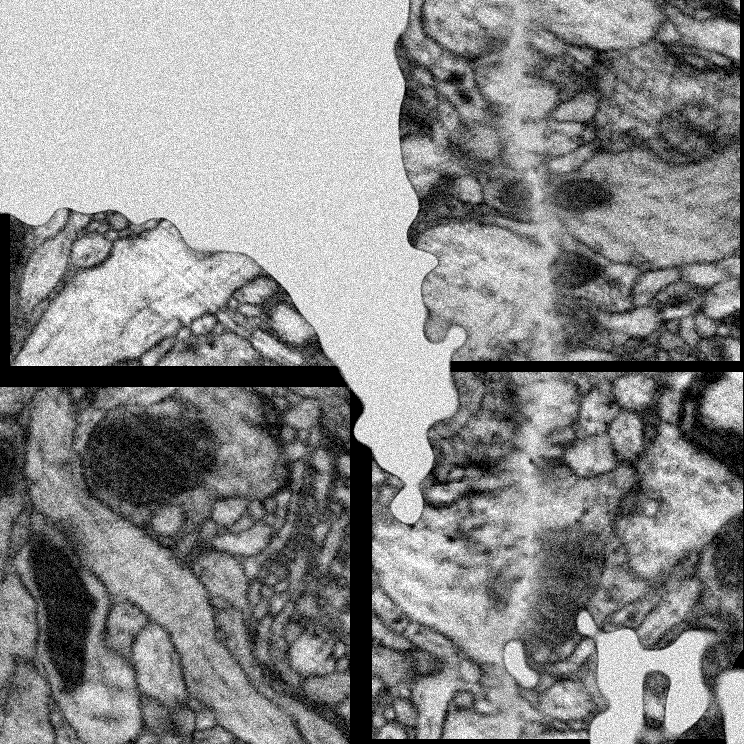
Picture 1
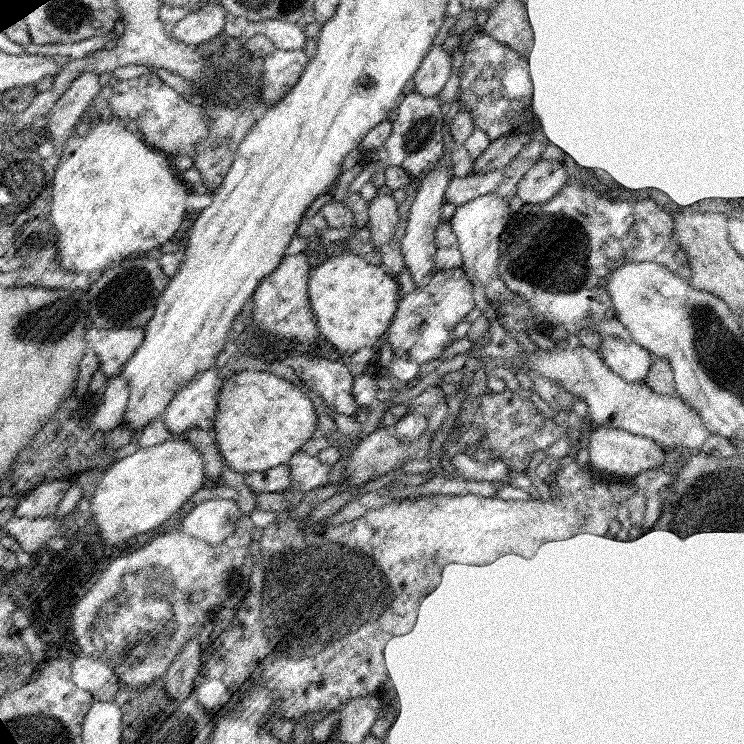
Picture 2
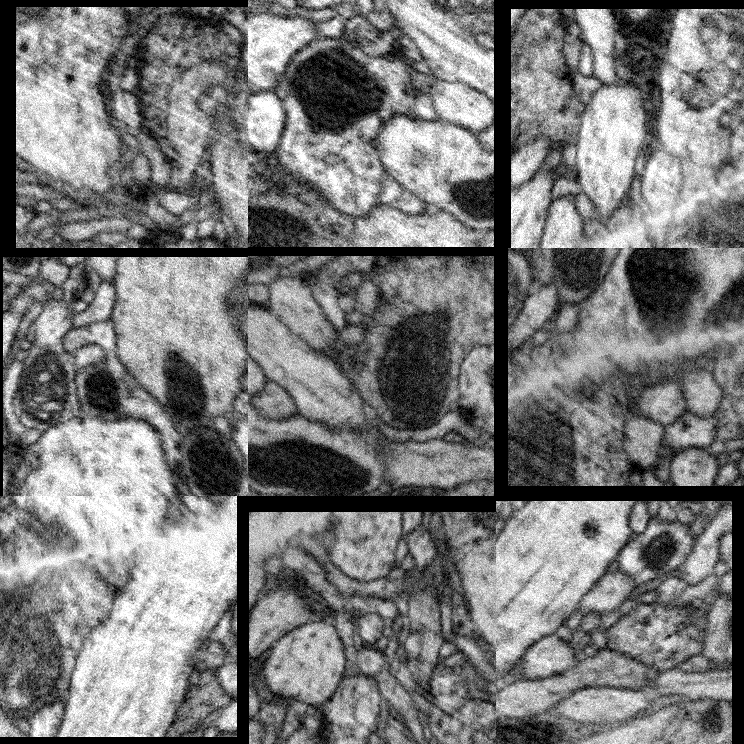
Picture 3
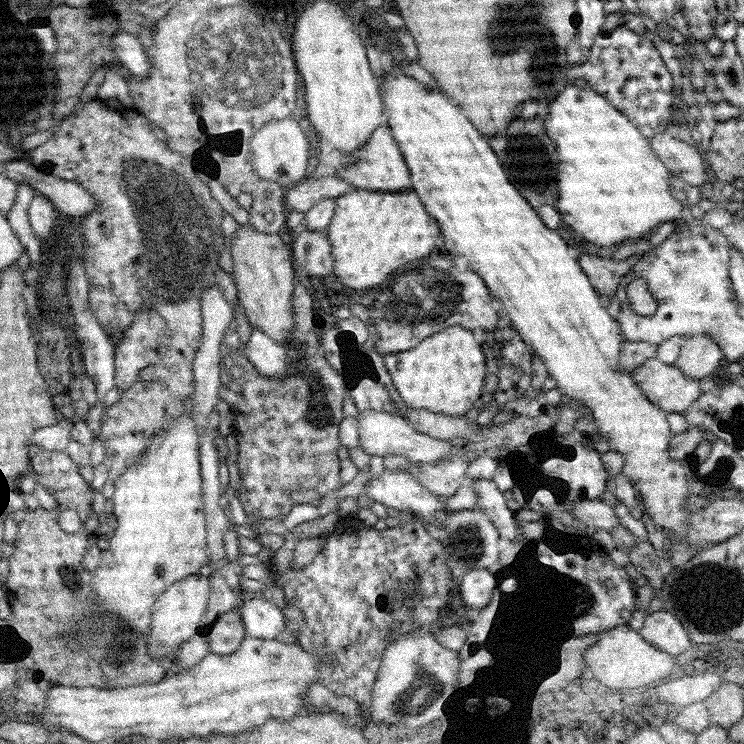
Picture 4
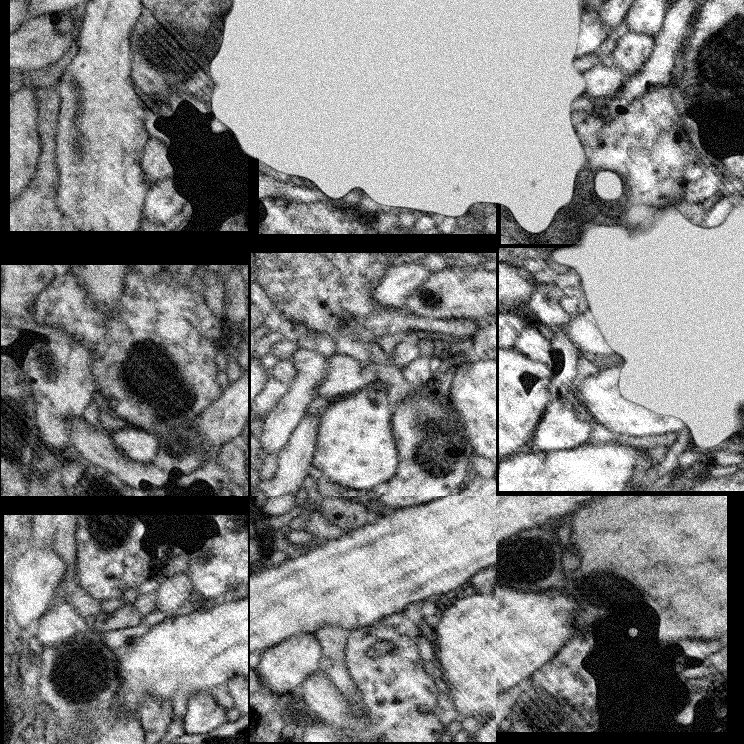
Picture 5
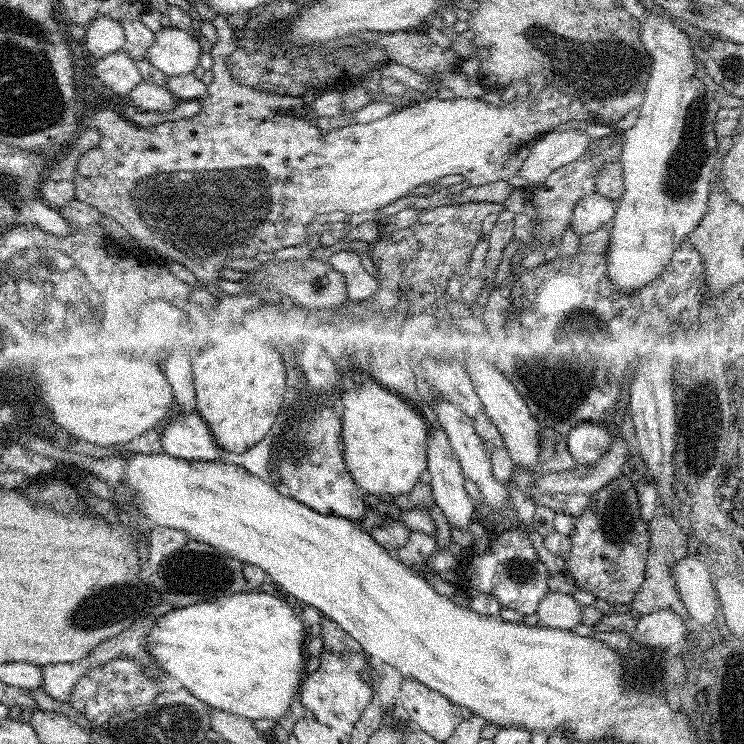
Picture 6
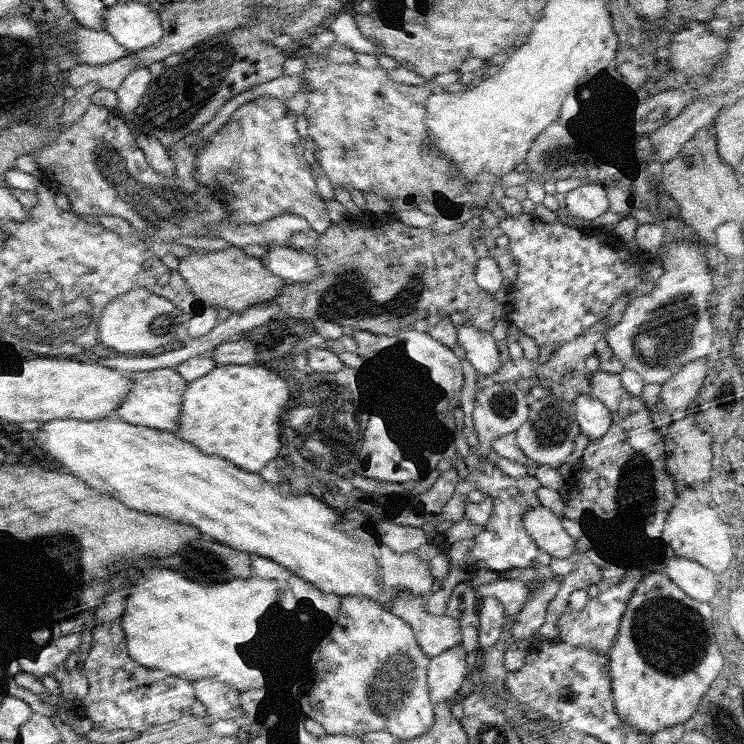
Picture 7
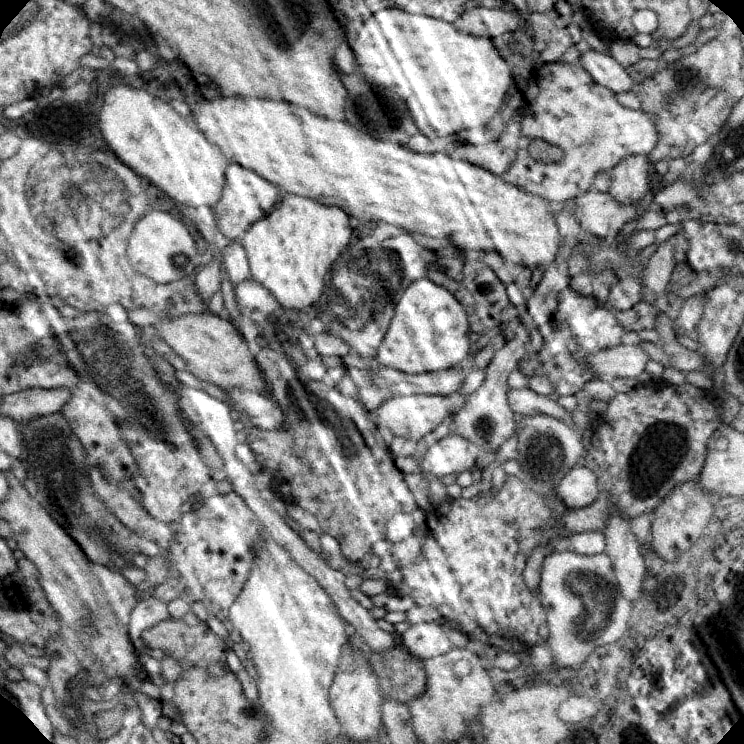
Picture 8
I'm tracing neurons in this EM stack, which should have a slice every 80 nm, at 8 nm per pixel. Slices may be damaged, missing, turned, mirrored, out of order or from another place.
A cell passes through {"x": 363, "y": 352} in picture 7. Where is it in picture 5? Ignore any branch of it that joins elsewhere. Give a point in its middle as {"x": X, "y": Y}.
{"x": 348, "y": 376}

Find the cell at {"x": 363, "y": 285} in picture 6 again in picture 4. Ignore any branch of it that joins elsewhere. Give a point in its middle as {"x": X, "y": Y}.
{"x": 270, "y": 355}

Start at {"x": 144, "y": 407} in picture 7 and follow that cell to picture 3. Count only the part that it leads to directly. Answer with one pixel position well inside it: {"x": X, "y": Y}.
{"x": 563, "y": 231}

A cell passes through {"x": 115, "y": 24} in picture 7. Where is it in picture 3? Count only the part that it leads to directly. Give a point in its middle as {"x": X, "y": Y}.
{"x": 693, "y": 470}

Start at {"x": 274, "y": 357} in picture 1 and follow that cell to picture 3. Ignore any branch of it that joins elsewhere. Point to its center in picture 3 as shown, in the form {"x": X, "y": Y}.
{"x": 2, "y": 727}

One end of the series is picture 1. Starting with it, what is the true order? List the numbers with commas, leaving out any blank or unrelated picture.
1, 3, 2, 6, 5, 4, 8, 7

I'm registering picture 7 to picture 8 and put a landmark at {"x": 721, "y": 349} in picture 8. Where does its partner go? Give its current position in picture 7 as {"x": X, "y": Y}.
{"x": 620, "y": 610}

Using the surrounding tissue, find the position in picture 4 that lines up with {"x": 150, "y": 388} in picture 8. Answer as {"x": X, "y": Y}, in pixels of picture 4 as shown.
{"x": 182, "y": 255}

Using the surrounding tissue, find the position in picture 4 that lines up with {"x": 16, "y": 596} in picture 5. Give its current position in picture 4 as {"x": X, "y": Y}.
{"x": 651, "y": 678}

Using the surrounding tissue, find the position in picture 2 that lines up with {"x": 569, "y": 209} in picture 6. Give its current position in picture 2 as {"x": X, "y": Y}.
{"x": 619, "y": 383}

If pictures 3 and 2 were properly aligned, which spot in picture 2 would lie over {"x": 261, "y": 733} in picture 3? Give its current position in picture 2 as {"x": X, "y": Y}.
{"x": 384, "y": 216}

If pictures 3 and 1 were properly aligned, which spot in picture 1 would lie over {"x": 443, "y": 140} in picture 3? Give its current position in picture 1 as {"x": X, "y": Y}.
{"x": 117, "y": 679}

